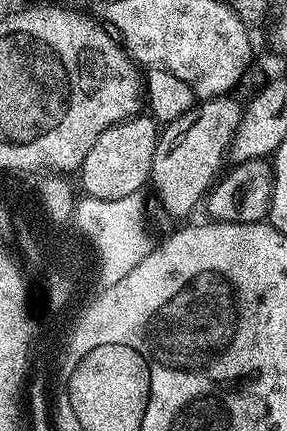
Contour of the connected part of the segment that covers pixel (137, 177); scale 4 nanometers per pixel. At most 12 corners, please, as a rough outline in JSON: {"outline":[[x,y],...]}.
{"outline":[[140,113],[105,129],[83,162],[83,191],[142,192],[160,128]]}

